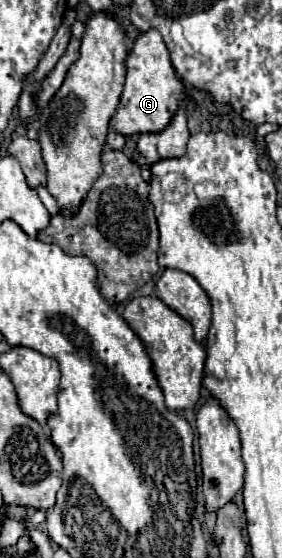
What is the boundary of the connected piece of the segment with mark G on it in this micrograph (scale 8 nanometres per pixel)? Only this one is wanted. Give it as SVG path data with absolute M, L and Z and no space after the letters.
M149 29L137 37L135 45L131 47L125 59L125 67L125 89L117 113L111 119L111 129L125 137L135 133L157 133L165 129L177 111L179 97L185 97L185 91L175 77L175 69L169 61L169 51L157 29Z

